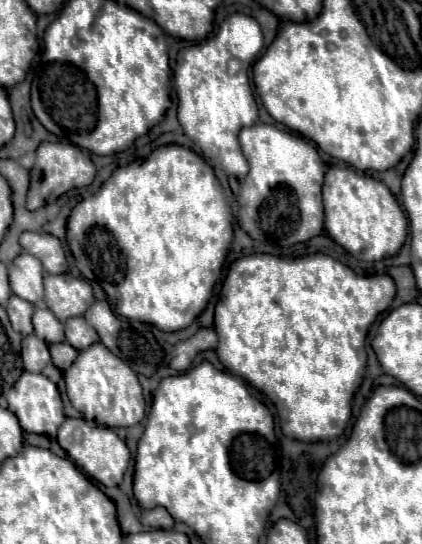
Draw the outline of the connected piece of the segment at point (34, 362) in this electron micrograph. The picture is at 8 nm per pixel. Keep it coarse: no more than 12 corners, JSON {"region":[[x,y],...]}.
{"region":[[33,334],[23,340],[27,372],[41,372],[51,362],[47,344]]}

